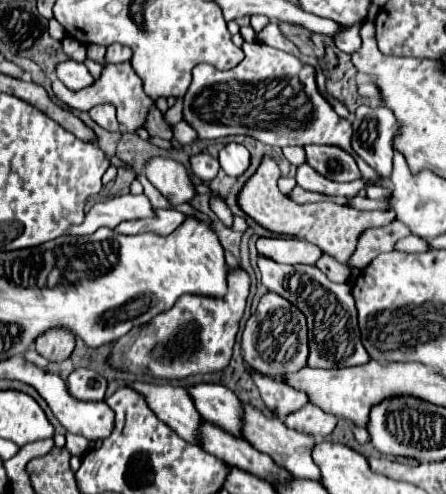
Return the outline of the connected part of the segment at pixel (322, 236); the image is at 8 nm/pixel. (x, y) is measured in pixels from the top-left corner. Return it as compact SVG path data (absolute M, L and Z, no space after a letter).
M266 155L256 169L256 173L244 183L244 187L238 193L238 207L252 217L258 225L268 229L270 233L278 235L288 235L296 239L306 239L308 243L320 247L324 253L330 257L338 259L340 263L346 263L350 255L356 249L358 237L370 229L370 227L382 227L394 221L396 213L394 211L358 211L352 207L336 205L336 203L310 203L310 205L298 205L294 203L288 195L282 195L280 189L276 187L278 179L278 163Z

